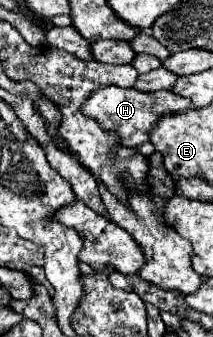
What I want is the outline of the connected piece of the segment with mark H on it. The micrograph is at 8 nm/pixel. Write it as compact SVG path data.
M104 87L90 93L86 103L82 105L82 113L86 117L92 117L98 121L98 125L104 131L116 131L120 137L120 145L134 147L148 141L150 127L166 113L180 113L190 109L192 103L186 101L186 97L180 97L172 91L154 91L154 93L142 93L138 89L122 89L122 87Z

